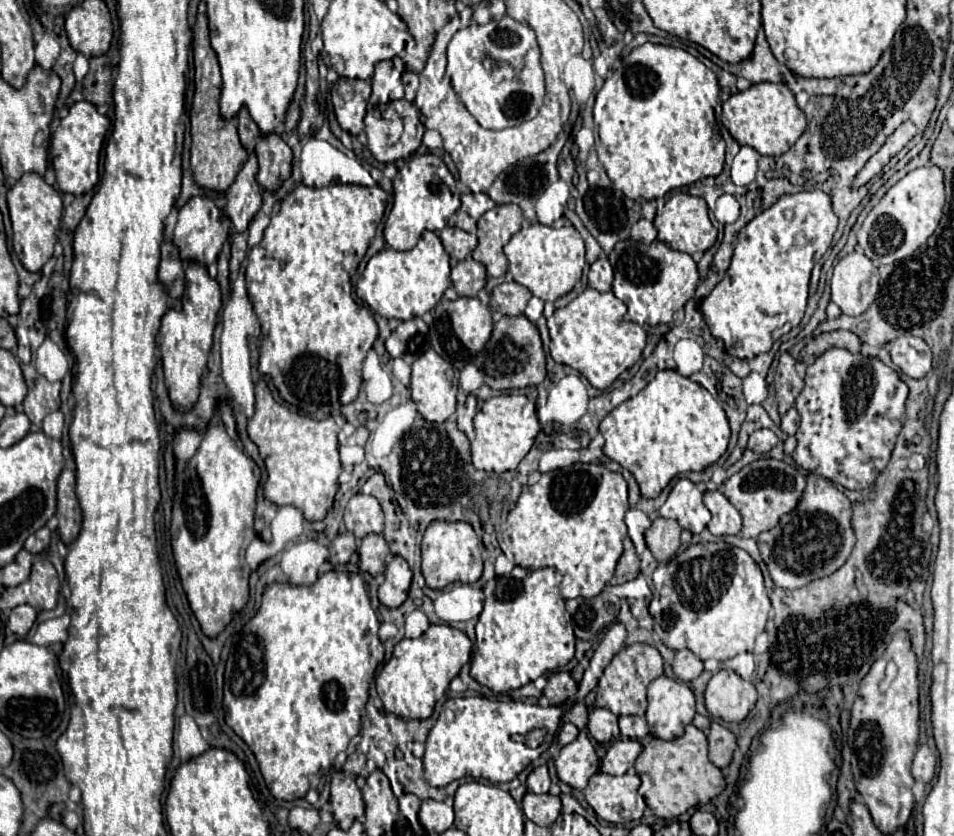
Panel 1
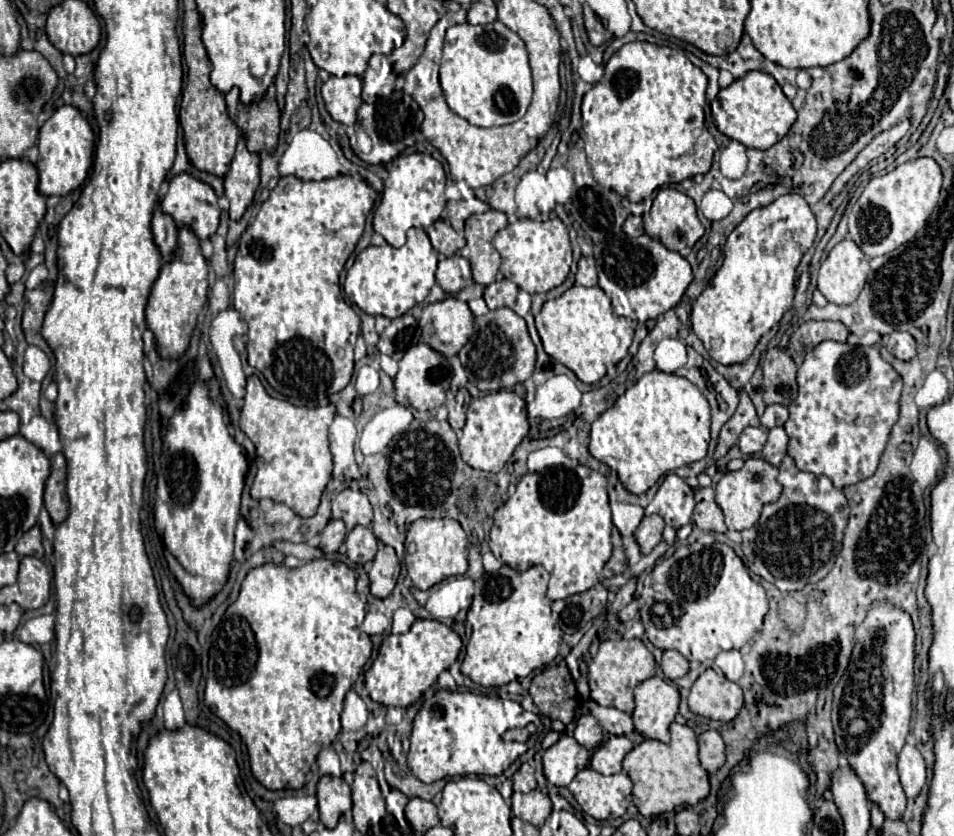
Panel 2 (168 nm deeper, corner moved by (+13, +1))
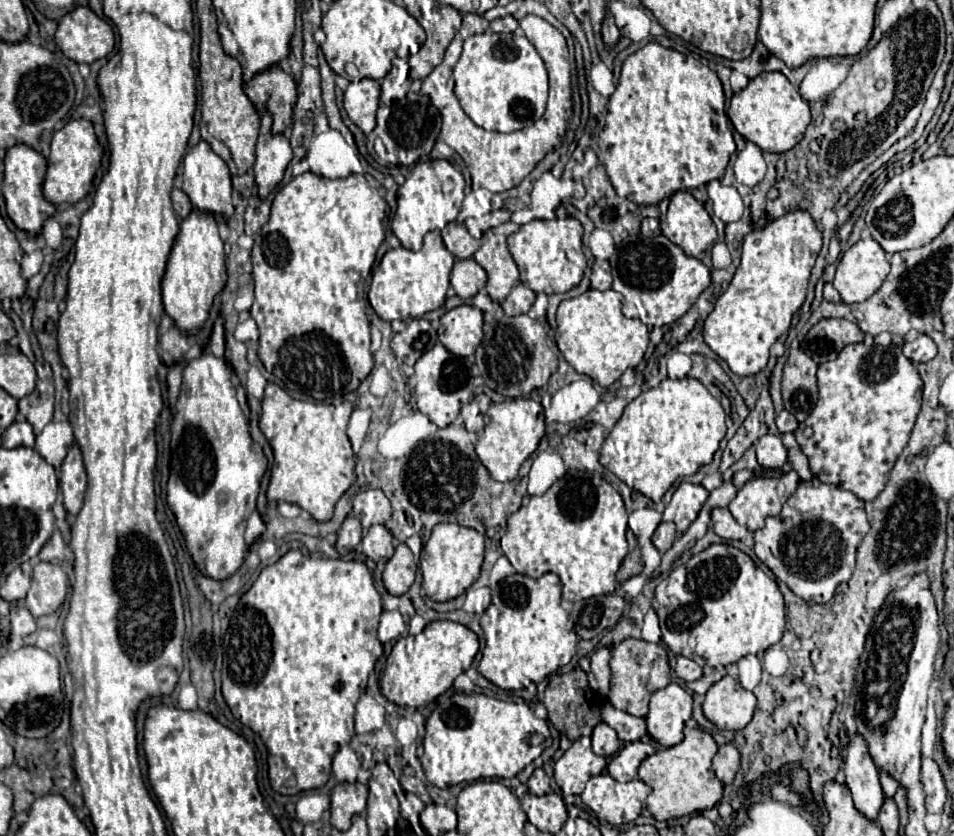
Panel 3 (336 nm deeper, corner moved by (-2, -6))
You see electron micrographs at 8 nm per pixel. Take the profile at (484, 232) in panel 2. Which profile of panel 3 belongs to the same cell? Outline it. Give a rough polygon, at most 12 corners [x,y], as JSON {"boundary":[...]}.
{"boundary":[[505,222],[481,238],[475,260],[487,272],[487,292],[503,302],[519,280]]}

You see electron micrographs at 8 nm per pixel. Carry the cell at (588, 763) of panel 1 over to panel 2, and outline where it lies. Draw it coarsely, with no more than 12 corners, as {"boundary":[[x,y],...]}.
{"boundary":[[570,733],[542,755],[544,775],[568,787],[590,753]]}

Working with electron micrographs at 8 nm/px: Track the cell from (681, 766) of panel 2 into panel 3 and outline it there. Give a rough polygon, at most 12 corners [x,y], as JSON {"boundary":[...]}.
{"boundary":[[701,728],[639,766],[657,820],[713,808],[723,782]]}

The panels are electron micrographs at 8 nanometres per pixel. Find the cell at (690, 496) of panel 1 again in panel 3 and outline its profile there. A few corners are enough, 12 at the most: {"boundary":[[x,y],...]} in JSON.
{"boundary":[[681,482],[663,512],[685,532],[709,494],[701,484]]}

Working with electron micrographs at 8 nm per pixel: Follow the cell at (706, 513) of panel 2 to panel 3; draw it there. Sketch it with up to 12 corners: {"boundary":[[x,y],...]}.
{"boundary":[[713,508],[711,522],[721,538],[743,540],[739,526],[727,508]]}

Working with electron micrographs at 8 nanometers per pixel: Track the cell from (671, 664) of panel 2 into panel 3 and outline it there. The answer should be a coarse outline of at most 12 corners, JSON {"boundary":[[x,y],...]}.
{"boundary":[[677,656],[675,672],[681,680],[701,678],[701,666]]}

